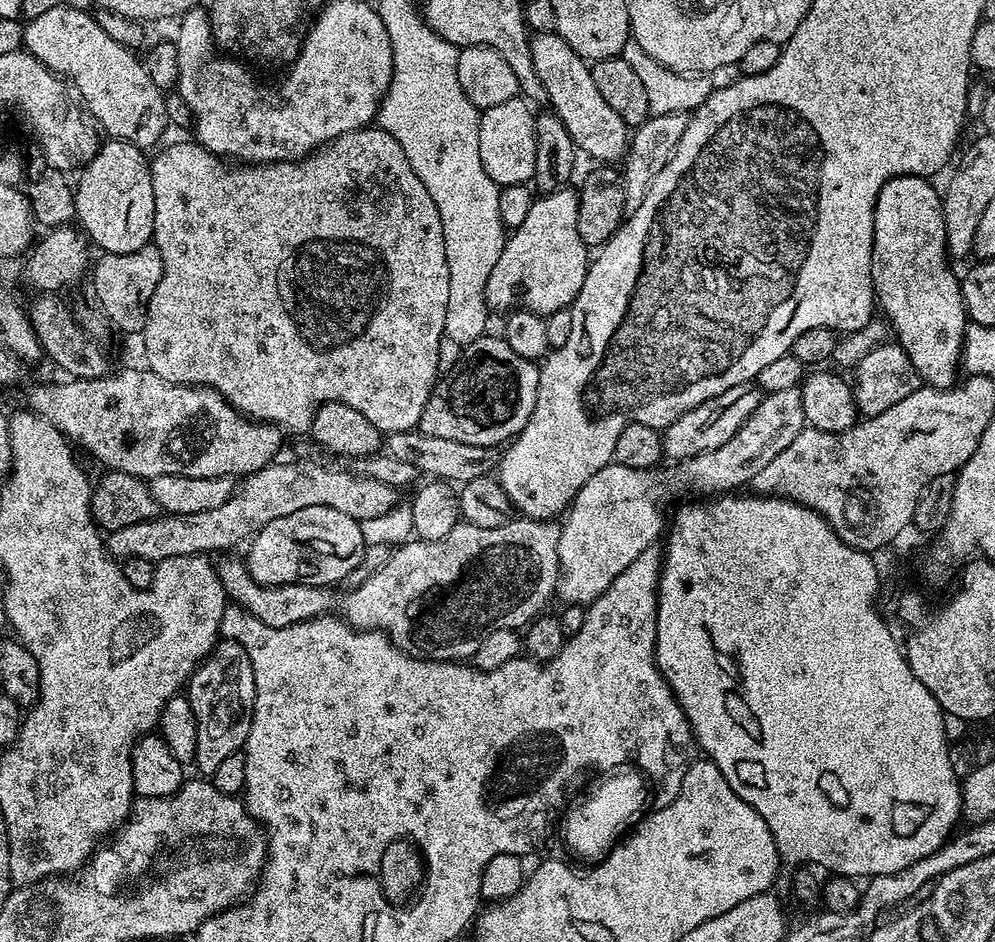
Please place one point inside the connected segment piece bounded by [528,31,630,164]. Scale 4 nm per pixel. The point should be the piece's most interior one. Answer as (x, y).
(593, 125)

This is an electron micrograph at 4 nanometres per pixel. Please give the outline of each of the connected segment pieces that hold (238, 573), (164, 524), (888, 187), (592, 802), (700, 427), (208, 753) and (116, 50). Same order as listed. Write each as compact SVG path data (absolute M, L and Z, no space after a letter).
M513 518L509 520L507 524L503 524L497 528L483 528L482 526L474 526L473 524L461 522L456 524L454 530L450 530L450 534L446 534L446 538L442 538L441 540L413 538L399 545L399 547L393 551L390 562L386 562L386 566L382 570L378 570L378 574L366 578L366 582L362 582L362 586L358 586L353 592L339 592L328 586L315 588L309 584L283 584L282 586L259 584L259 582L248 573L247 563L245 563L241 557L239 560L236 554L224 558L229 558L229 560L219 561L218 571L220 573L220 581L224 587L224 594L228 597L229 601L231 601L233 605L245 609L252 616L257 616L266 626L274 626L275 628L294 626L300 622L313 620L316 616L339 613L342 619L354 628L375 630L384 633L385 636L389 636L392 640L392 644L401 648L408 656L416 656L419 660L454 660L457 662L464 662L475 654L478 650L478 646L482 646L482 641L484 641L489 634L494 634L494 630L502 630L503 628L523 629L545 611L544 603L546 603L551 596L554 596L560 582L560 559L558 558L559 541L560 524L550 520Z
M300 460L297 464L273 462L262 470L243 477L244 484L233 491L232 496L215 510L202 510L202 514L161 514L155 520L136 522L134 526L122 526L122 530L107 533L106 547L109 556L121 561L130 558L146 558L159 562L175 556L198 556L236 550L240 543L251 541L274 518L294 514L294 510L306 510L306 506L330 506L330 510L342 510L355 520L378 518L397 507L398 490L386 482L378 482L359 471L347 472L344 468L331 468L328 464L315 464L312 460Z
M893 174L885 180L874 206L874 242L872 243L872 291L875 303L884 313L895 339L914 362L921 381L929 388L951 388L957 383L964 354L964 332L970 323L960 289L961 277L952 273L948 239L944 229L944 205L931 179Z
M635 775L630 777L625 784L618 785L617 788L590 789L588 801L584 805L574 805L572 817L561 822L560 828L564 831L564 848L573 856L571 857L573 861L585 860L585 865L595 866L605 860L621 837L629 831L633 821L641 815L640 807L644 804L646 780L643 775Z
M742 382L738 386L724 388L722 394L709 396L706 402L695 404L694 410L686 410L682 418L673 418L672 425L663 429L662 452L669 461L689 460L706 450L718 450L718 446L734 438L738 430L758 410L762 393L755 382Z
M221 639L212 655L192 673L186 685L190 706L194 706L194 718L198 722L198 750L194 761L199 775L211 778L214 770L230 754L241 751L252 725L252 711L256 687L254 666L250 666L250 654L238 642Z
M52 9L46 14L29 19L23 25L23 29L23 47L38 62L44 63L49 71L63 78L72 88L76 87L75 95L78 94L84 99L83 107L87 115L99 125L105 137L125 140L138 146L141 150L148 150L151 144L159 145L161 143L159 140L170 124L163 89L154 86L150 74L146 74L141 57L133 49L126 48L110 38L105 30L98 26L92 14L82 9Z

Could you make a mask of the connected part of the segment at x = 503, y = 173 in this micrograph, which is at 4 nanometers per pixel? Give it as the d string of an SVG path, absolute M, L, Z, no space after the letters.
M517 98L481 111L478 158L482 158L482 166L486 166L486 174L495 184L528 184L534 174L535 149L536 118L527 99Z

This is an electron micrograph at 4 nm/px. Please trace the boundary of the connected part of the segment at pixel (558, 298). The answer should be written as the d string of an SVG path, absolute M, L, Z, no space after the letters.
M565 186L557 192L537 195L522 226L511 229L510 235L505 239L502 254L498 254L498 262L490 272L490 282L486 284L488 307L495 311L497 308L501 314L523 310L547 318L552 312L567 308L576 301L576 295L582 290L582 282L586 282L589 263L590 249L582 242L582 234L578 234L577 189Z

